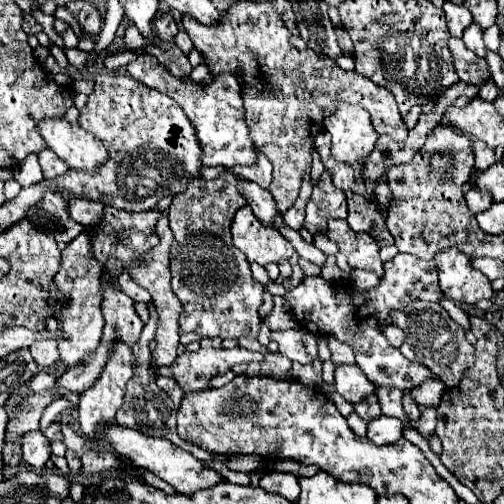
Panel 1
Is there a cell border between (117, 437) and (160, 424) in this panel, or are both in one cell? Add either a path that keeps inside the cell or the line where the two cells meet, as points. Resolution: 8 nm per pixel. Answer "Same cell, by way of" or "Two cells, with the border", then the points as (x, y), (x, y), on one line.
Two cells, with the border (116, 423), (117, 426), (138, 430), (149, 436), (168, 438), (173, 444), (191, 452), (195, 458), (203, 461)

